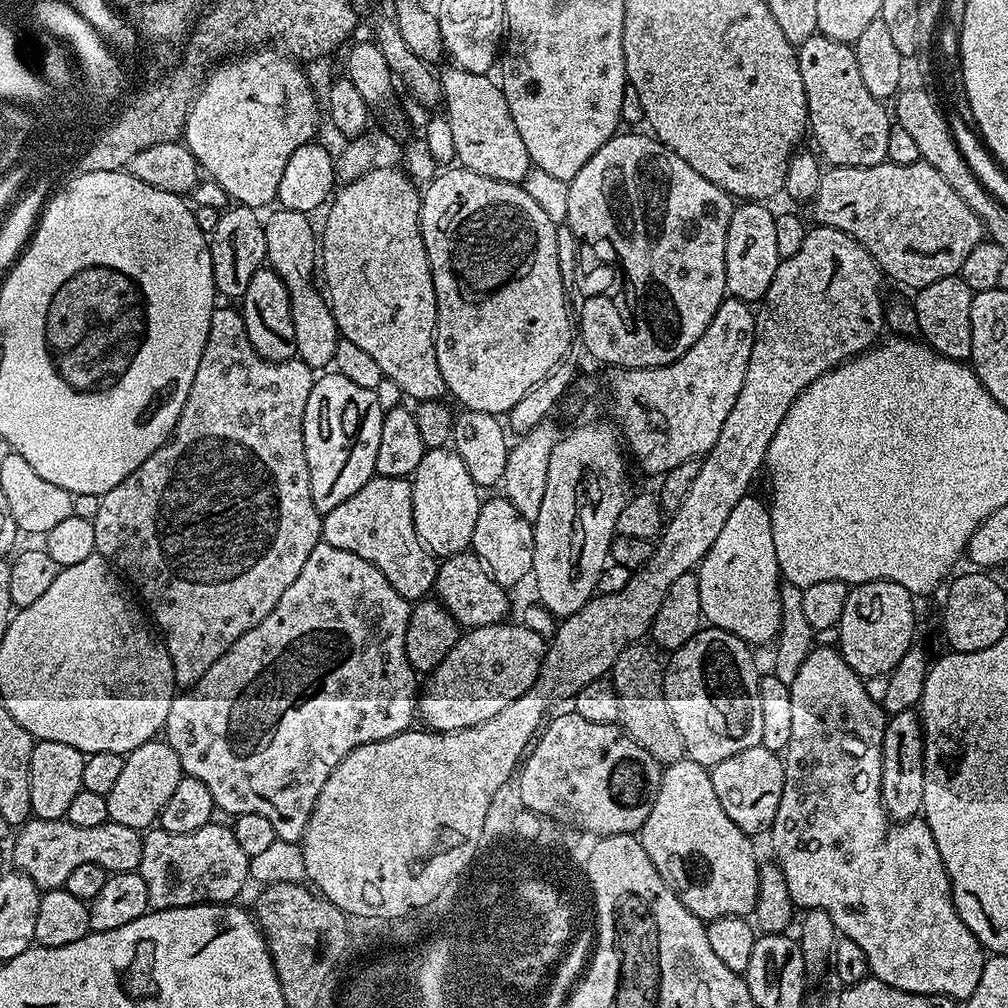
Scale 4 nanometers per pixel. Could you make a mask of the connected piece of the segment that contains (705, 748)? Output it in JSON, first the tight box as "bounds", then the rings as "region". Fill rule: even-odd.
{"bounds":[664,627,762,769],"region":[[[701,627],[690,642],[671,653],[672,661],[666,664],[664,673],[664,697],[668,703],[668,715],[672,717],[678,734],[682,734],[684,755],[687,759],[711,769],[742,750],[750,750],[760,744],[762,738],[762,698],[760,697],[761,669],[756,669],[753,649],[742,638],[724,629]]]}

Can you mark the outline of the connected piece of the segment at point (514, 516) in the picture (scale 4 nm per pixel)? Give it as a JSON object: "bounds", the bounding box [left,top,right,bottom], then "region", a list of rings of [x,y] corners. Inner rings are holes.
{"bounds":[470,494,534,590],"region":[[[503,494],[492,496],[481,503],[478,522],[474,522],[474,538],[470,548],[475,552],[498,586],[509,590],[521,577],[532,571],[534,562],[533,523],[522,518]]]}

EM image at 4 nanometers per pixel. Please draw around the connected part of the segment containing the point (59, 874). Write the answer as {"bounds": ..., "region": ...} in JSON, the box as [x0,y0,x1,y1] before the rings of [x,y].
{"bounds":[11,818,143,888],"region":[[[32,818],[15,833],[11,841],[12,860],[16,863],[13,864],[15,871],[25,872],[36,883],[37,888],[63,888],[66,878],[70,878],[70,873],[85,862],[94,862],[110,874],[137,871],[142,862],[143,842],[141,829],[130,826],[118,826],[111,822],[102,826],[74,826],[67,818]]]}

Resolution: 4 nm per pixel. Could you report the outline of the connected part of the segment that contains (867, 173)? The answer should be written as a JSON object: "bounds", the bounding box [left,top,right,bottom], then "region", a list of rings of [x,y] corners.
{"bounds":[810,160,986,290],"region":[[[923,160],[913,164],[885,162],[865,168],[829,167],[820,177],[818,194],[810,202],[810,208],[817,225],[837,228],[854,238],[870,253],[887,279],[889,276],[911,290],[930,286],[930,282],[938,282],[938,278],[957,275],[970,250],[974,250],[986,236],[978,214],[958,198],[957,192],[946,183],[942,174],[938,174],[938,170],[934,170],[934,166]]]}

